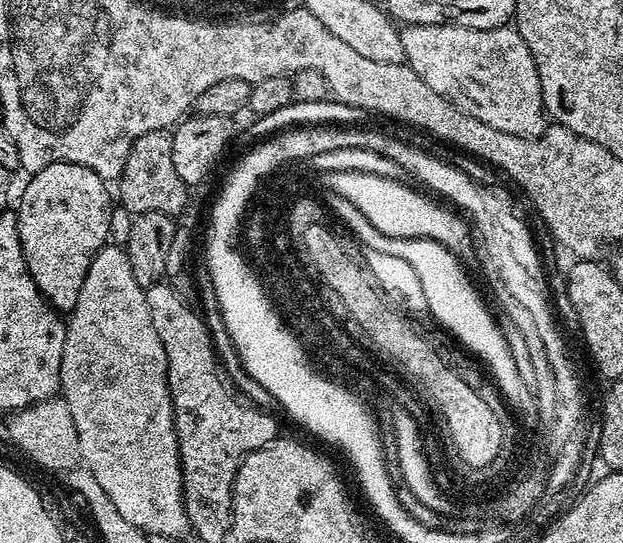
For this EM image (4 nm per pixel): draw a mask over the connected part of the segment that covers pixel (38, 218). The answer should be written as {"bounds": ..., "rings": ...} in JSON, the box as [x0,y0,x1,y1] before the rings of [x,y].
{"bounds":[17,162,113,312],"rings":[[[54,162],[26,180],[27,187],[17,209],[25,264],[47,305],[59,312],[70,312],[77,304],[90,262],[108,245],[113,194],[107,191],[104,179],[72,162]]]}

